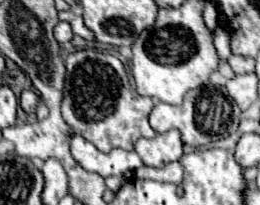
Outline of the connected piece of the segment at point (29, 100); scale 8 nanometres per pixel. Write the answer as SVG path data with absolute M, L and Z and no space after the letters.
M22 91L22 95L20 95L20 107L26 113L34 113L36 105L38 105L38 95L34 91Z

